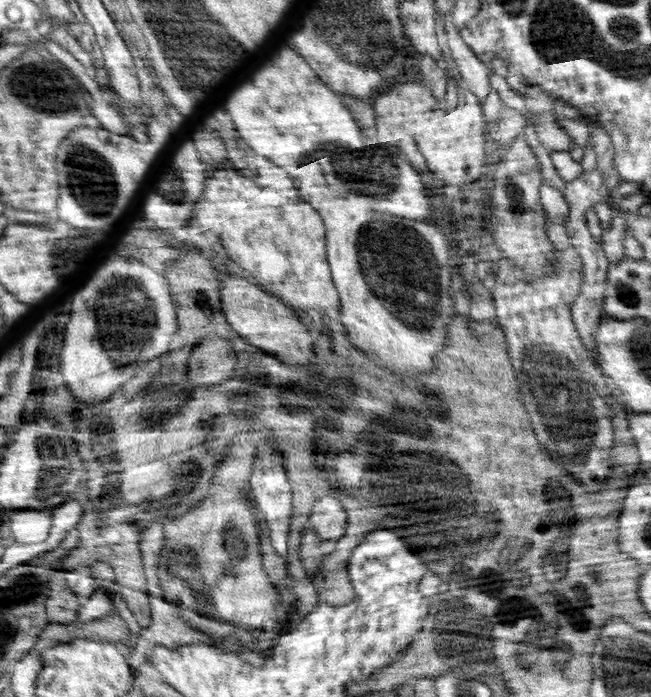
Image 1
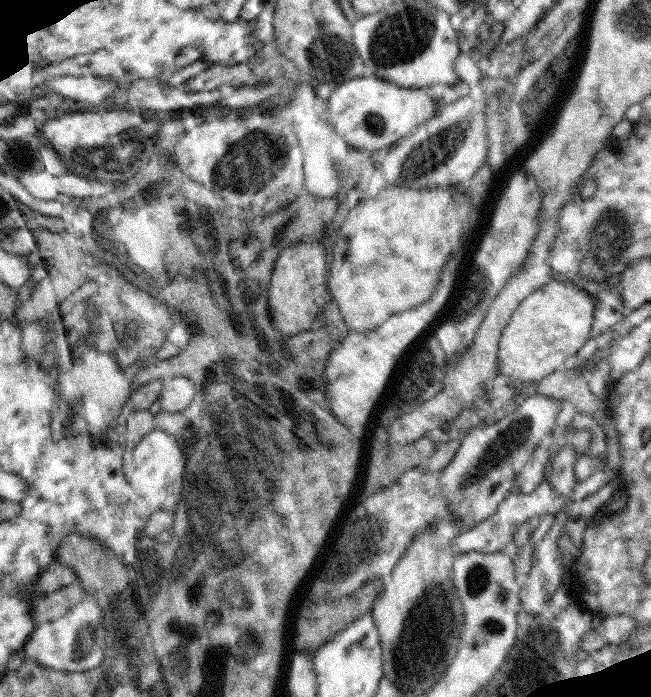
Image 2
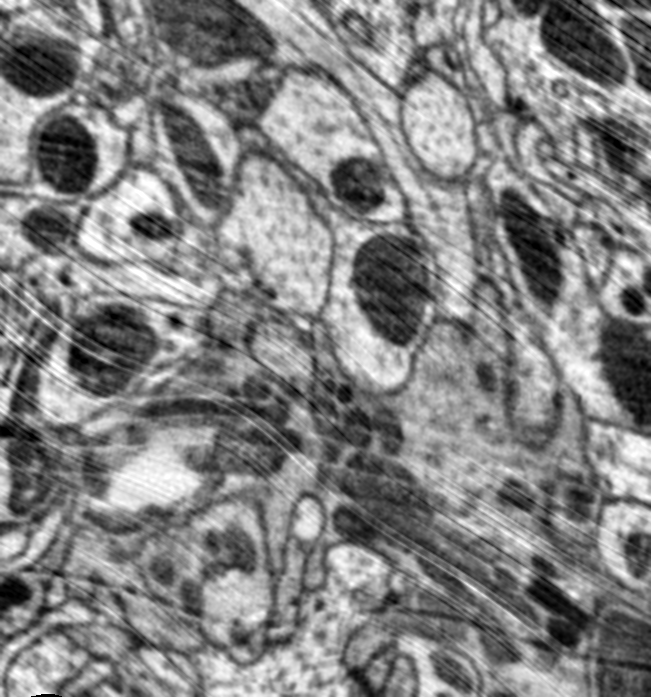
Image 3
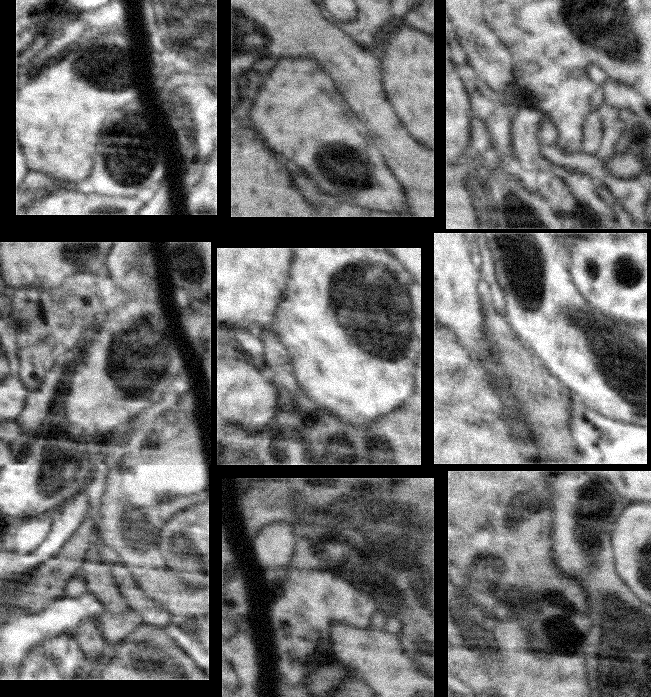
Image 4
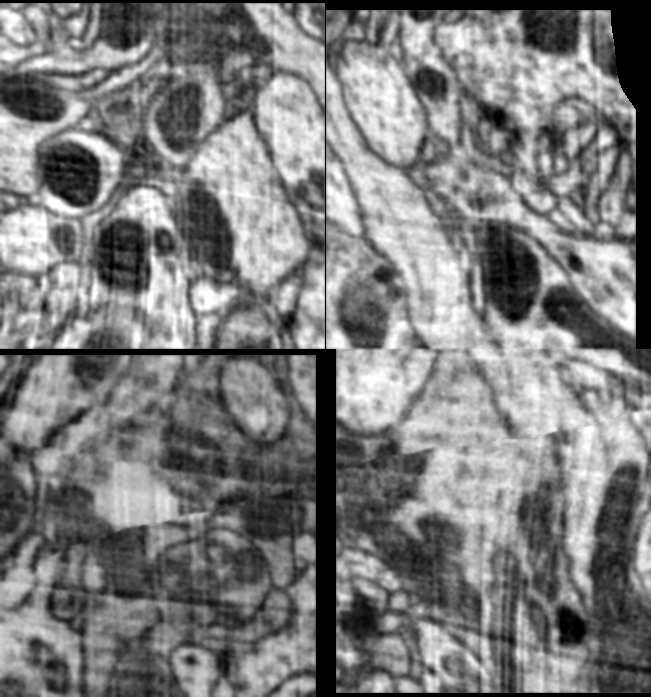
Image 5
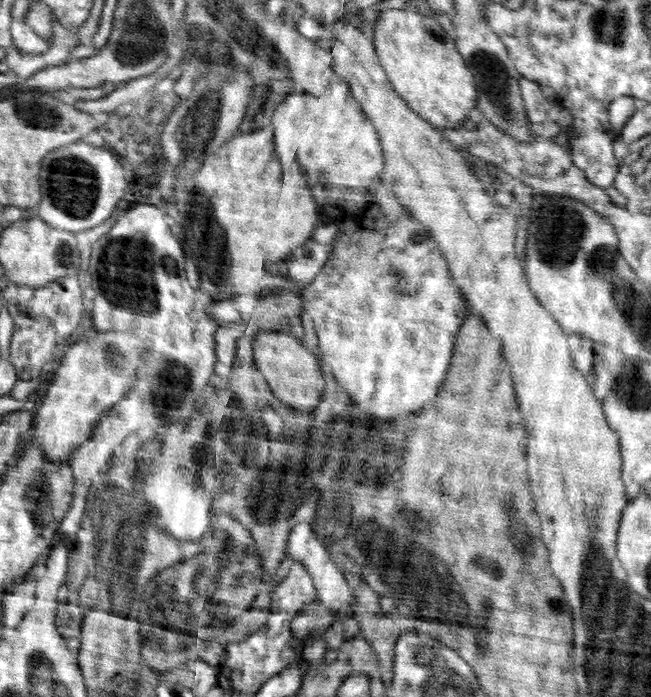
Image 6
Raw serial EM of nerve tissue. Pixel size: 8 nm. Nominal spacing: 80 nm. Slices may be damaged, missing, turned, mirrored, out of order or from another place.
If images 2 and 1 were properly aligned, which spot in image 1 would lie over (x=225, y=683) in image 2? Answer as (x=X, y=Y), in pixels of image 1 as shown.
(x=574, y=597)

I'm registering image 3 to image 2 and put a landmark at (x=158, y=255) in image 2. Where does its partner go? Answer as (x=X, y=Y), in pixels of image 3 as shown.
(x=170, y=472)

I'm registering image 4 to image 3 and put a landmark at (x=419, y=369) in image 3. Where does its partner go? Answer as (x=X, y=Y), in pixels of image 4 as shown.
(x=416, y=383)

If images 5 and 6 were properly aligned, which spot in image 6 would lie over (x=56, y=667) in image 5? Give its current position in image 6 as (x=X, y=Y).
(x=55, y=683)

